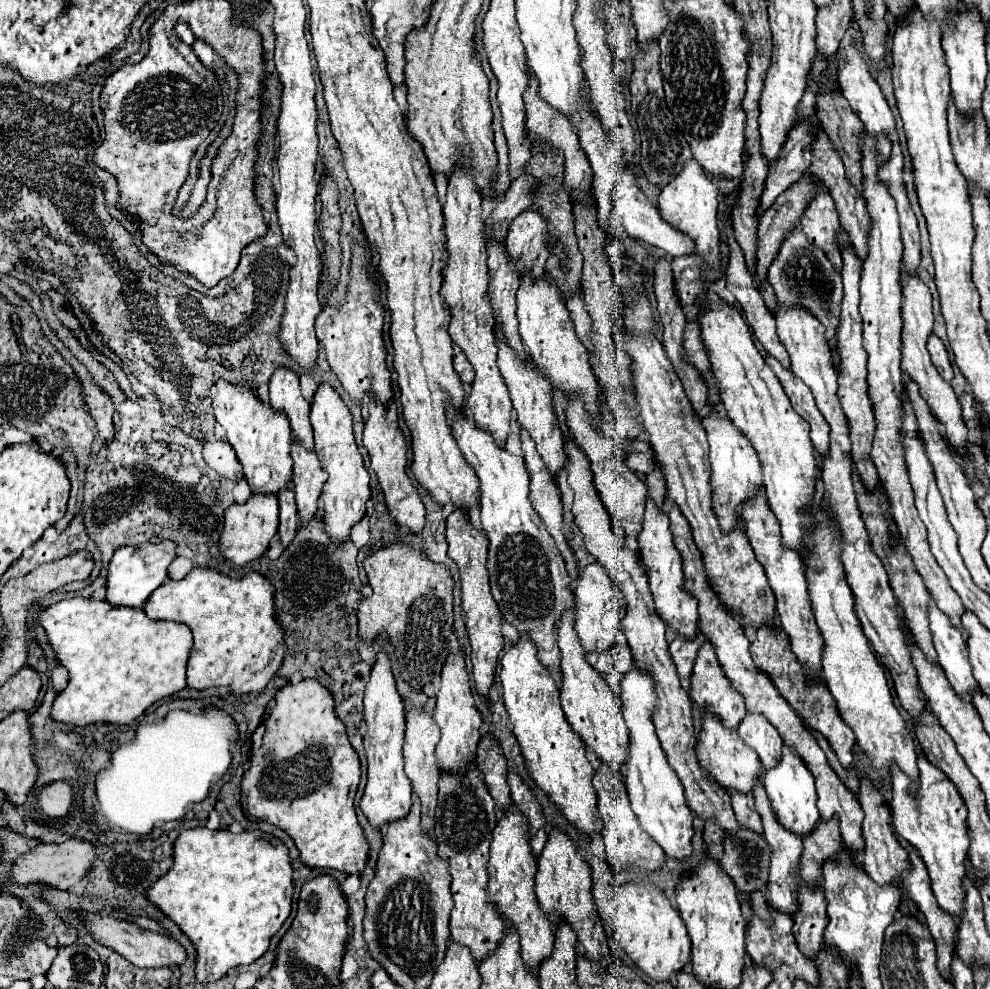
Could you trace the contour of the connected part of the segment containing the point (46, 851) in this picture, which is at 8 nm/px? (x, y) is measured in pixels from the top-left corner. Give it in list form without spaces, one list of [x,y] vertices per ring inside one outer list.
[[[69,838],[63,844],[41,844],[39,848],[23,854],[13,870],[13,882],[29,884],[29,882],[45,882],[57,890],[71,890],[83,894],[87,886],[87,872],[93,868],[97,860],[97,850],[89,840]]]

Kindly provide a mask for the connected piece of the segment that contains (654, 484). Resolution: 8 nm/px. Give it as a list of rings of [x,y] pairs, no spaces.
[[[655,468],[653,472],[647,474],[647,488],[649,488],[649,496],[653,496],[655,504],[661,508],[663,500],[665,500],[665,478],[663,478],[663,472],[659,468]]]

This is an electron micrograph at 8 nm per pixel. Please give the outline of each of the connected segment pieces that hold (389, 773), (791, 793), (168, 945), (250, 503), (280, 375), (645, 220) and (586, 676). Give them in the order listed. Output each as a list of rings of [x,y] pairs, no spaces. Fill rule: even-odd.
[[[385,650],[377,654],[377,662],[371,670],[371,680],[365,688],[365,736],[363,744],[367,750],[367,786],[361,800],[361,810],[373,826],[383,826],[385,822],[399,820],[407,816],[411,808],[411,780],[407,778],[403,766],[403,730],[405,730],[405,704],[397,692],[397,682],[391,670],[391,660]]]
[[[783,744],[781,758],[777,760],[777,764],[771,770],[765,772],[763,782],[765,782],[765,790],[767,790],[769,798],[773,800],[773,810],[775,810],[777,820],[795,834],[801,834],[801,836],[809,834],[819,820],[815,780],[813,780],[813,774],[809,772],[809,768],[805,766],[803,758],[799,756],[799,752],[793,746]]]
[[[87,914],[87,916],[83,916],[83,922],[91,930],[91,934],[95,936],[97,942],[109,946],[111,950],[115,950],[117,954],[121,954],[125,960],[129,960],[131,964],[135,964],[139,968],[179,968],[187,960],[187,950],[177,940],[167,938],[157,932],[141,930],[127,920],[115,920],[115,918],[103,916],[103,914],[101,916]]]
[[[257,494],[251,496],[245,504],[231,504],[225,510],[225,528],[221,534],[221,554],[233,562],[233,566],[241,568],[251,560],[263,556],[269,548],[271,538],[279,528],[279,502],[277,494]]]
[[[277,366],[269,380],[271,406],[289,416],[291,430],[307,448],[313,448],[313,428],[309,422],[309,402],[301,394],[299,376],[285,366]]]
[[[629,170],[617,182],[617,188],[613,192],[613,200],[615,200],[613,214],[611,214],[611,230],[613,232],[627,232],[629,236],[633,236],[637,240],[643,240],[647,244],[653,244],[653,246],[661,248],[663,252],[667,252],[673,258],[675,256],[691,256],[691,254],[695,254],[695,242],[687,234],[679,232],[667,220],[661,218],[657,206],[653,202],[649,202],[647,196],[635,186],[635,178],[633,178],[633,174]]]
[[[571,606],[559,624],[559,648],[561,648],[561,706],[587,748],[593,748],[597,758],[615,768],[615,772],[625,770],[629,734],[625,720],[621,716],[619,700],[613,696],[607,680],[585,660],[585,650],[581,648],[579,636],[573,628],[575,606]]]

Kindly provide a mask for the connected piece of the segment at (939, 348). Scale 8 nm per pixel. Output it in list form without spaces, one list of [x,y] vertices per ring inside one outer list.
[[[933,334],[929,336],[929,352],[933,356],[933,364],[937,368],[937,372],[943,376],[945,382],[953,380],[953,368],[951,368],[951,360],[949,360],[949,352],[943,346],[943,342]]]

